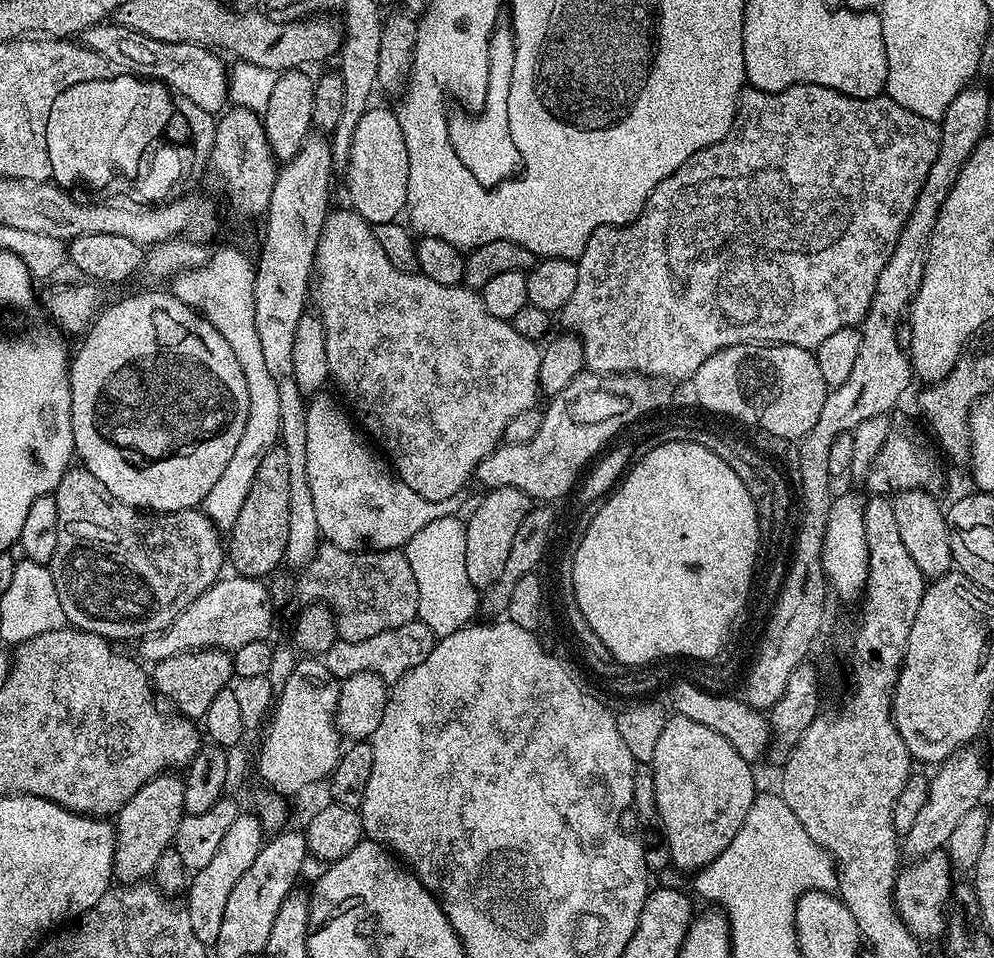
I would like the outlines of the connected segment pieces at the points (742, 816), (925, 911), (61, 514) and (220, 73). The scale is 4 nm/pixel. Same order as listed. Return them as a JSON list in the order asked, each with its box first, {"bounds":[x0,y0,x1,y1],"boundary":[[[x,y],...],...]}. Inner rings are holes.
[{"bounds":[651,714,758,874],"boundary":[[[672,714],[664,721],[658,746],[654,746],[651,766],[656,791],[656,815],[659,827],[664,827],[664,836],[668,839],[668,859],[681,873],[695,874],[714,862],[714,858],[718,858],[718,854],[734,842],[734,834],[742,830],[742,822],[746,822],[746,814],[750,814],[750,806],[758,795],[756,780],[752,777],[753,765],[744,760],[742,754],[726,742],[726,738],[722,738],[718,730],[710,730],[710,726],[702,726],[702,722],[690,722],[690,718]]]},{"bounds":[894,851,954,942],"boundary":[[[947,851],[931,852],[925,856],[913,859],[908,869],[896,873],[894,886],[894,902],[896,913],[902,922],[916,935],[917,940],[927,942],[943,937],[946,931],[946,909],[952,899],[954,887],[954,869],[948,861]],[[905,871],[905,872],[904,872]]]},{"bounds":[50,466,226,642],"boundary":[[[83,466],[69,468],[62,482],[58,482],[54,495],[58,506],[58,544],[54,546],[54,558],[50,565],[54,578],[54,590],[58,590],[58,602],[62,602],[65,621],[71,627],[79,628],[81,632],[93,632],[113,642],[119,642],[119,640],[136,642],[143,637],[152,636],[173,624],[178,616],[190,606],[190,602],[194,602],[194,598],[201,596],[209,586],[221,579],[225,571],[223,568],[224,564],[226,568],[226,556],[222,551],[221,541],[220,544],[216,541],[217,529],[200,508],[187,508],[159,514],[149,514],[147,511],[131,508],[130,505],[123,504],[121,500],[115,500],[110,490],[106,490],[106,486],[102,486],[102,482],[98,482],[98,478],[94,478],[94,474],[87,472]]]},{"bounds":[82,22,230,113],"boundary":[[[115,22],[93,24],[82,33],[82,44],[97,57],[105,56],[106,59],[121,64],[124,67],[121,69],[129,73],[163,82],[177,97],[189,100],[194,107],[200,107],[206,112],[219,113],[229,103],[230,72],[227,67],[224,69],[223,62],[212,53],[215,51],[211,47],[203,44],[162,42],[141,32],[123,28]]]}]

